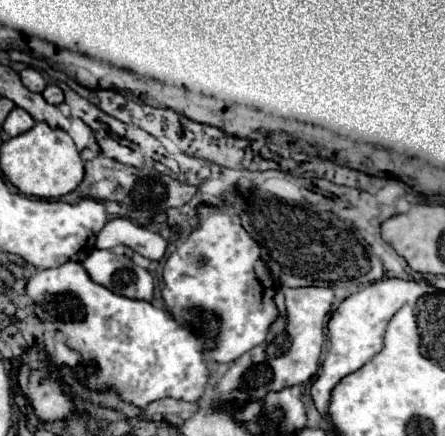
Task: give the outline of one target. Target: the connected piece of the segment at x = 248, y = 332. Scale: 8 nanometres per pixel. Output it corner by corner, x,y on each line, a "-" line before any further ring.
200,206
198,216
200,226
176,248
164,266
166,288
162,296
174,318
182,324
192,320
198,310
216,314
222,326
216,348
210,354
216,362
232,362
266,338
268,326
278,316
272,302
278,284
260,258
258,244
234,216
212,206

